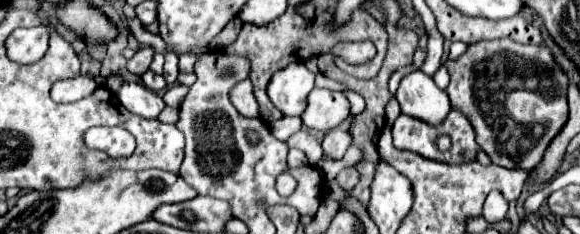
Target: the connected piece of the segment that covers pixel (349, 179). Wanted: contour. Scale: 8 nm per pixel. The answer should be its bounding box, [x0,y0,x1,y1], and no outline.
[335,168,359,190]

